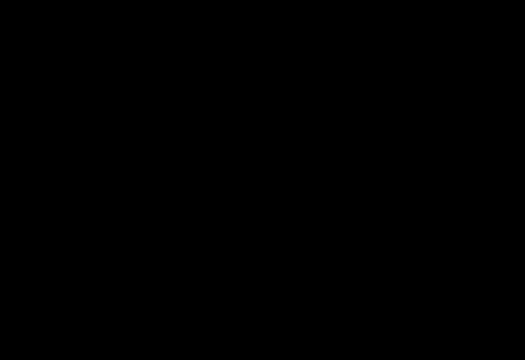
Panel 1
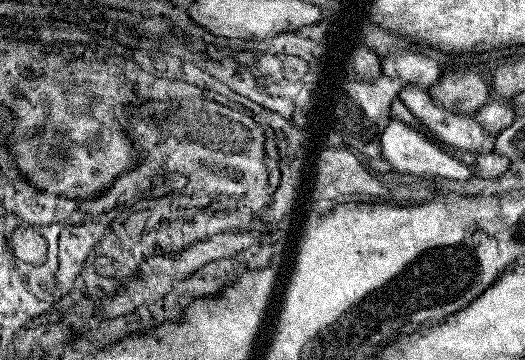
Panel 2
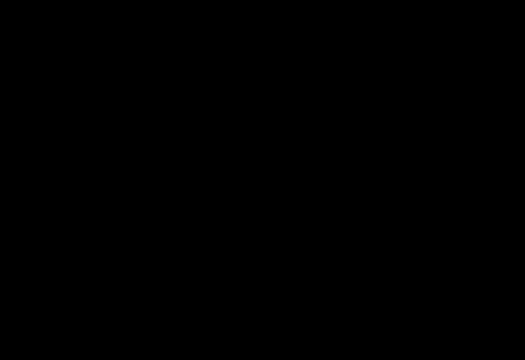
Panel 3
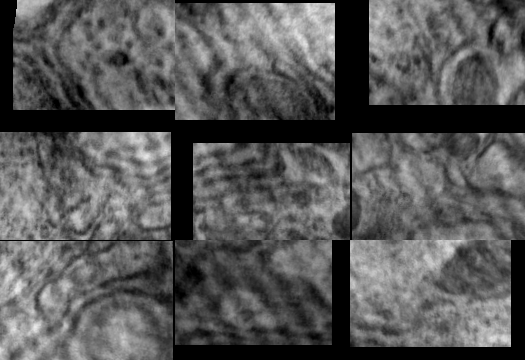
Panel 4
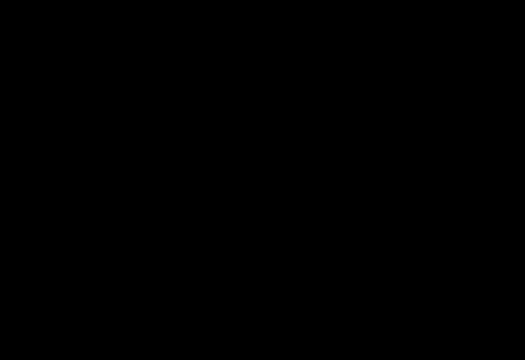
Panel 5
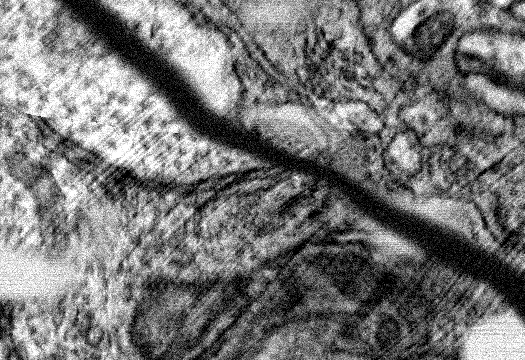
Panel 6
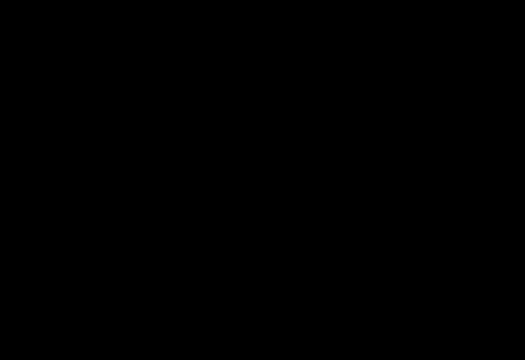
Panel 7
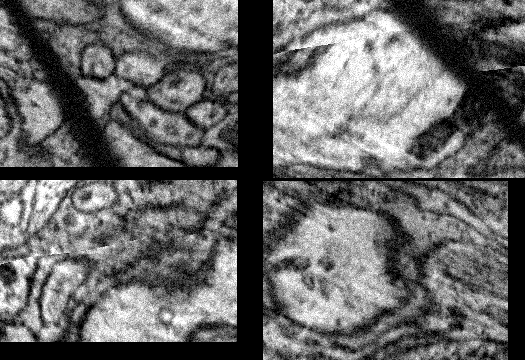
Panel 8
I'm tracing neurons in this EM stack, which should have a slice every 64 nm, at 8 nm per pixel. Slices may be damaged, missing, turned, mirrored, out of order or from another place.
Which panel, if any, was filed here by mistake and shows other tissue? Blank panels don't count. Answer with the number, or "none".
none

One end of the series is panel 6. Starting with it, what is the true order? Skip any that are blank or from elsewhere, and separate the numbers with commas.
6, 4, 8, 2

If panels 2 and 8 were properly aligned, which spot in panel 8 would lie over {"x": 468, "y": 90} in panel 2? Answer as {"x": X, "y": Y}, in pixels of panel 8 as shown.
{"x": 182, "y": 92}

